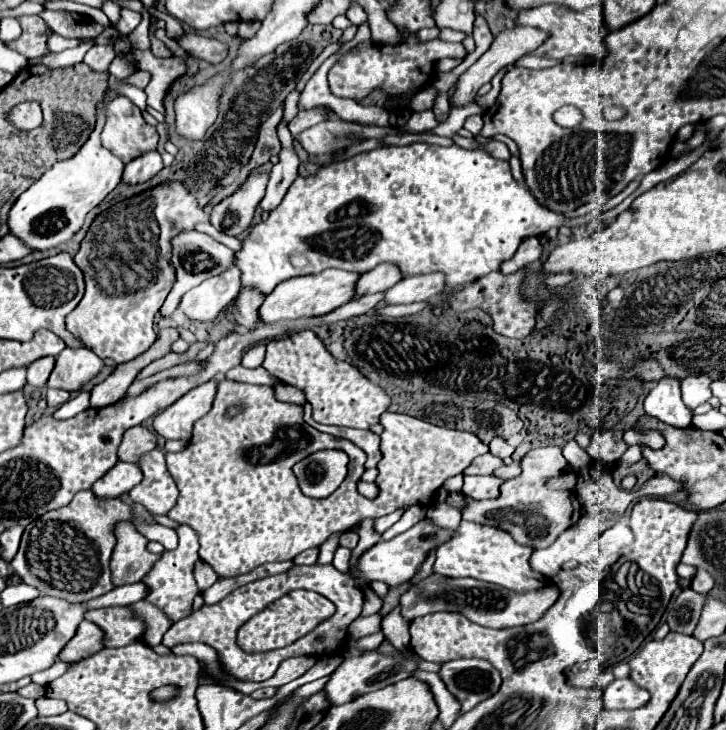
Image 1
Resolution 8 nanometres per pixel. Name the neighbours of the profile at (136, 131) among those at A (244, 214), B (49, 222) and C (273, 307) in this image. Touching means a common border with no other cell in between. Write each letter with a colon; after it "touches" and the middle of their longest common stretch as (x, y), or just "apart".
A: apart
B: touches (101, 132)
C: apart

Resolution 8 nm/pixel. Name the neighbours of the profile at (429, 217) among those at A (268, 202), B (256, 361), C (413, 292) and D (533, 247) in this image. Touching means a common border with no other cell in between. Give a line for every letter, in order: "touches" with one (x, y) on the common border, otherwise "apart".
A: touches (285, 194)
B: apart
C: touches (427, 274)
D: touches (517, 250)

